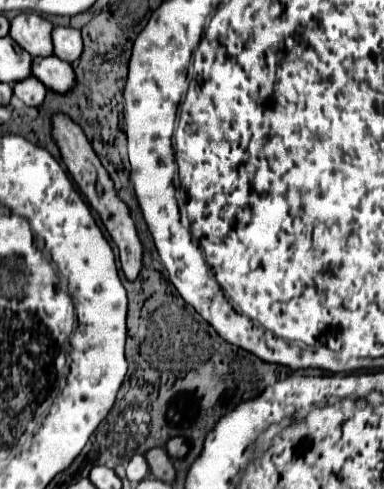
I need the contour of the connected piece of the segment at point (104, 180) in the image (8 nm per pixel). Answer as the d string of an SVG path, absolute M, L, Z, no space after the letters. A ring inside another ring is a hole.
M54 115L52 119L52 135L54 135L54 141L58 143L60 147L60 153L62 153L62 161L66 163L68 167L68 173L72 175L72 179L76 181L76 185L80 187L80 191L86 195L86 199L90 201L90 205L98 211L106 231L110 233L112 241L118 245L120 249L120 265L122 265L122 271L126 275L128 281L134 281L142 269L142 253L144 253L144 247L140 243L140 237L138 237L138 231L136 231L136 225L132 221L132 215L130 215L130 209L124 201L118 199L116 195L116 189L114 189L114 183L108 175L108 171L102 167L98 155L94 153L92 145L88 143L86 135L82 133L80 125L74 123L70 117L66 115Z

